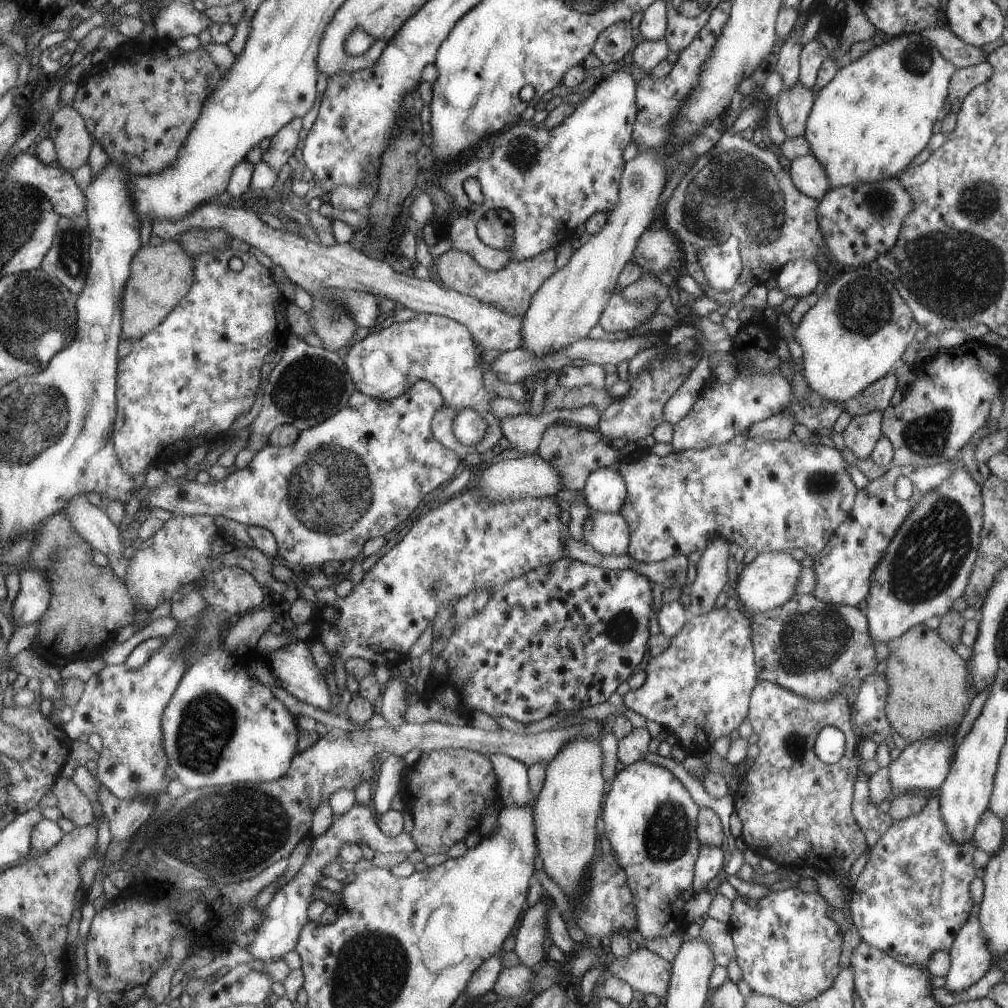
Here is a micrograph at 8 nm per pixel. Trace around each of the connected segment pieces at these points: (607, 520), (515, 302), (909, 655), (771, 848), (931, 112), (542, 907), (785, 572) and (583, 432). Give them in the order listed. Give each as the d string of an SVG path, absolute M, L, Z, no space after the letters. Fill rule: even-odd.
M588 510L582 524L583 540L604 555L626 553L628 526L617 513L598 513Z
M554 248L536 254L535 257L516 256L503 269L493 272L479 266L472 255L449 249L438 256L437 282L443 288L476 298L479 302L498 308L500 311L521 317L531 304L536 290L556 272L554 258Z
M923 623L910 626L894 641L885 662L883 676L887 681L888 691L884 709L890 728L901 735L907 745L937 733L948 733L949 729L955 732L972 698L975 697L975 692L968 682L965 662L949 648L949 644L945 644L936 629L929 629Z
M756 681L748 705L748 719L752 731L758 736L757 757L733 792L733 808L742 824L741 840L746 848L768 858L777 866L795 871L803 867L814 868L826 874L842 888L846 901L852 882L847 878L851 864L867 848L864 831L852 815L853 785L856 780L855 734L851 730L851 708L844 695L833 695L829 700L817 701L793 694L767 681ZM835 727L844 734L844 751L833 764L821 762L814 751L814 740L821 728Z
M919 33L900 34L894 37L888 38L888 40L880 46L873 47L873 50L867 52L846 64L840 68L835 76L822 86L815 96L812 110L808 114L808 120L804 126L803 138L808 142L810 153L817 159L817 162L821 163L827 174L830 188L837 188L840 186L860 184L860 183L872 183L883 179L892 179L898 176L899 172L903 171L907 164L923 150L928 144L929 138L932 137L931 126L938 120L942 114L941 108L943 101L948 94L948 82L950 80L951 66L947 66L946 60L943 59L939 51L928 40L925 40Z
M539 899L525 911L515 934L515 952L524 967L533 968L543 961L543 938L546 932L546 904Z
M787 551L759 553L751 562L740 566L732 594L739 606L751 614L771 610L792 597L799 570L801 570L799 562L793 559Z
M556 423L545 427L535 452L557 471L562 482L562 490L581 490L585 479L593 470L599 467L615 467L624 458L620 449L611 447L595 428L584 429Z

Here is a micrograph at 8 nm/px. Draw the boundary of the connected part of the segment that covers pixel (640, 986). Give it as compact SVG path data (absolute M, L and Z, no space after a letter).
M637 948L625 958L614 959L609 968L604 969L629 984L632 990L665 998L671 967L672 964L658 954L649 949Z

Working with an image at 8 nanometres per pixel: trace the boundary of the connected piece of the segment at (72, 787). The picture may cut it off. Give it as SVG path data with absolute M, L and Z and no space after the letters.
M60 777L52 792L58 798L57 807L75 826L84 827L95 820L94 804L72 778Z

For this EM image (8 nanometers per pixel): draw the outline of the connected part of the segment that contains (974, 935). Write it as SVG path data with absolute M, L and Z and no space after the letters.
M973 914L964 922L948 950L950 965L944 976L944 986L949 992L965 990L979 980L992 965L992 951L988 949L988 939L984 937L983 927L980 925L978 914Z

